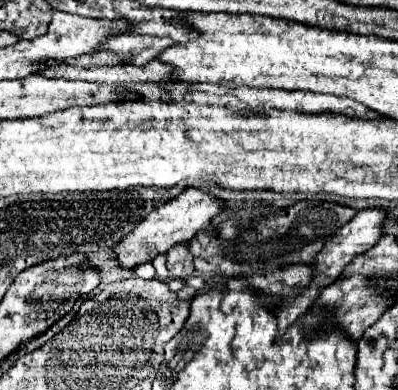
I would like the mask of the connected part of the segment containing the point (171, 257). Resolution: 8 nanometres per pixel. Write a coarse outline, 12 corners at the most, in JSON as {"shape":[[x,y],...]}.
{"shape":[[187,244],[167,252],[171,278],[188,279],[194,273]]}

